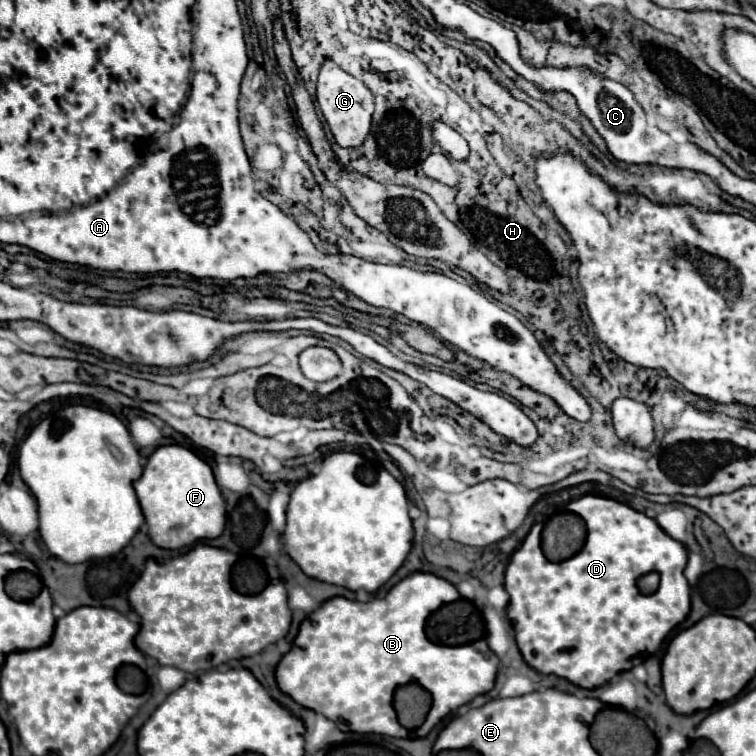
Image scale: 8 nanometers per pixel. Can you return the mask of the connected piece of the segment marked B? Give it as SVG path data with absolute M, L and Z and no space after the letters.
M414 572L398 582L384 598L374 598L370 602L332 598L324 602L300 624L292 650L280 660L276 668L280 692L332 722L346 722L352 732L408 738L408 730L402 728L396 720L392 694L400 684L418 682L432 696L432 708L424 720L424 726L412 732L412 736L424 738L440 720L456 712L462 704L468 704L474 696L490 692L498 670L498 656L486 644L486 628L480 610L470 600L458 598L458 590L444 578L426 572Z

